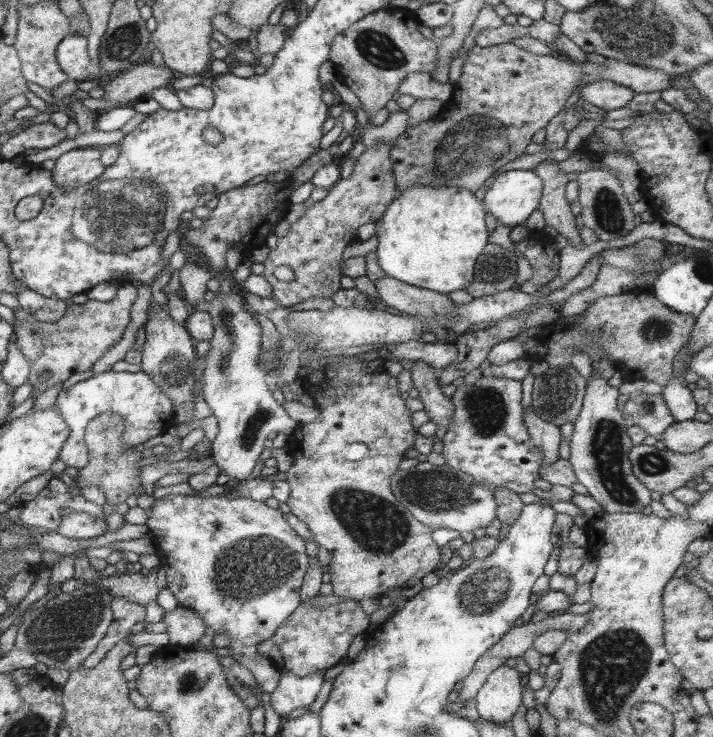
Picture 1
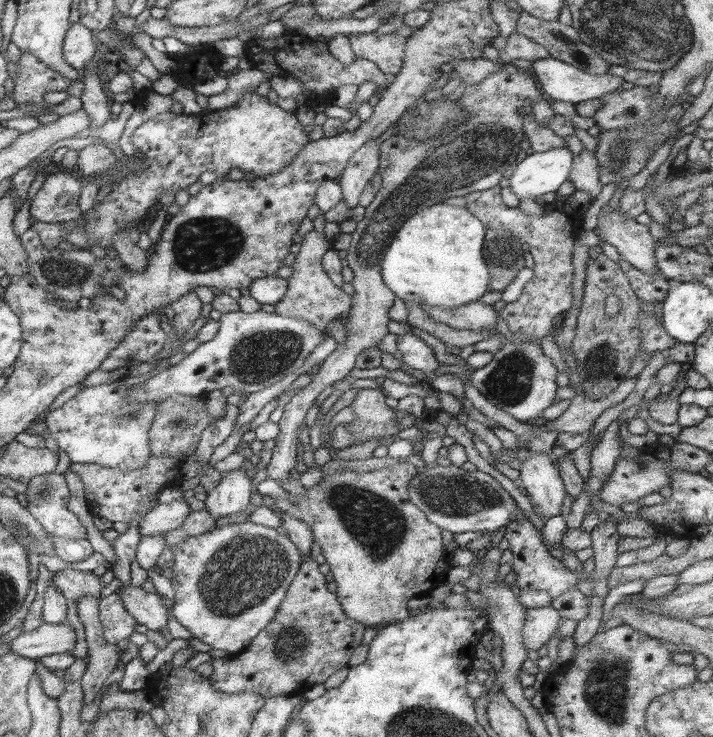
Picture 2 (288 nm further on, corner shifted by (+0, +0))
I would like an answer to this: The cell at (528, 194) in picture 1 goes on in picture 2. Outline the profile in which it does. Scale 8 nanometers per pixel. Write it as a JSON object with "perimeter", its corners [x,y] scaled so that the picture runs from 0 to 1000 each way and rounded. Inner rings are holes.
{"perimeter":[[[776,201],[759,209],[745,209],[714,242],[714,255],[725,271],[750,271],[767,261],[781,261],[795,244],[804,225],[804,212],[792,201]]]}

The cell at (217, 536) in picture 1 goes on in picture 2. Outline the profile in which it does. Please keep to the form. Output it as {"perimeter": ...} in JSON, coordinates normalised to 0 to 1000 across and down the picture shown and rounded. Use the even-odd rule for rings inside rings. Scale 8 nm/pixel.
{"perimeter":[[[346,706],[346,708],[338,708],[338,711],[313,711],[313,714],[307,714],[307,716],[302,714],[299,719],[288,722],[288,725],[262,727],[257,735],[234,738],[234,744],[243,749],[243,768],[240,768],[243,784],[240,784],[240,795],[243,795],[245,809],[243,809],[243,814],[237,814],[237,825],[240,825],[243,836],[245,836],[245,841],[248,841],[254,849],[259,849],[259,852],[268,858],[271,866],[293,874],[299,882],[313,882],[318,890],[332,890],[332,887],[338,887],[338,885],[352,874],[352,868],[355,868],[360,860],[369,860],[369,858],[372,858],[372,852],[377,849],[377,844],[388,836],[391,822],[394,822],[394,817],[400,814],[408,790],[417,784],[417,776],[419,776],[419,771],[422,771],[422,768],[419,768],[419,760],[425,760],[425,757],[419,757],[419,752],[422,752],[419,744],[414,744],[414,738],[405,733],[405,727],[394,727],[394,725],[388,725],[383,716],[372,716],[372,714],[355,711],[355,708],[349,708],[349,706]]]}

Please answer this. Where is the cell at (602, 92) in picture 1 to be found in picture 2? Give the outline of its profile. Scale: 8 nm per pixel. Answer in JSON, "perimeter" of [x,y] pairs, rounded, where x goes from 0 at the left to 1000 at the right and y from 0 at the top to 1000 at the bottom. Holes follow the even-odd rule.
{"perimeter":[[[778,79],[750,81],[745,87],[745,100],[759,114],[759,122],[773,138],[801,138],[804,144],[818,136],[865,125],[874,111],[868,103],[851,98],[826,100]]]}

